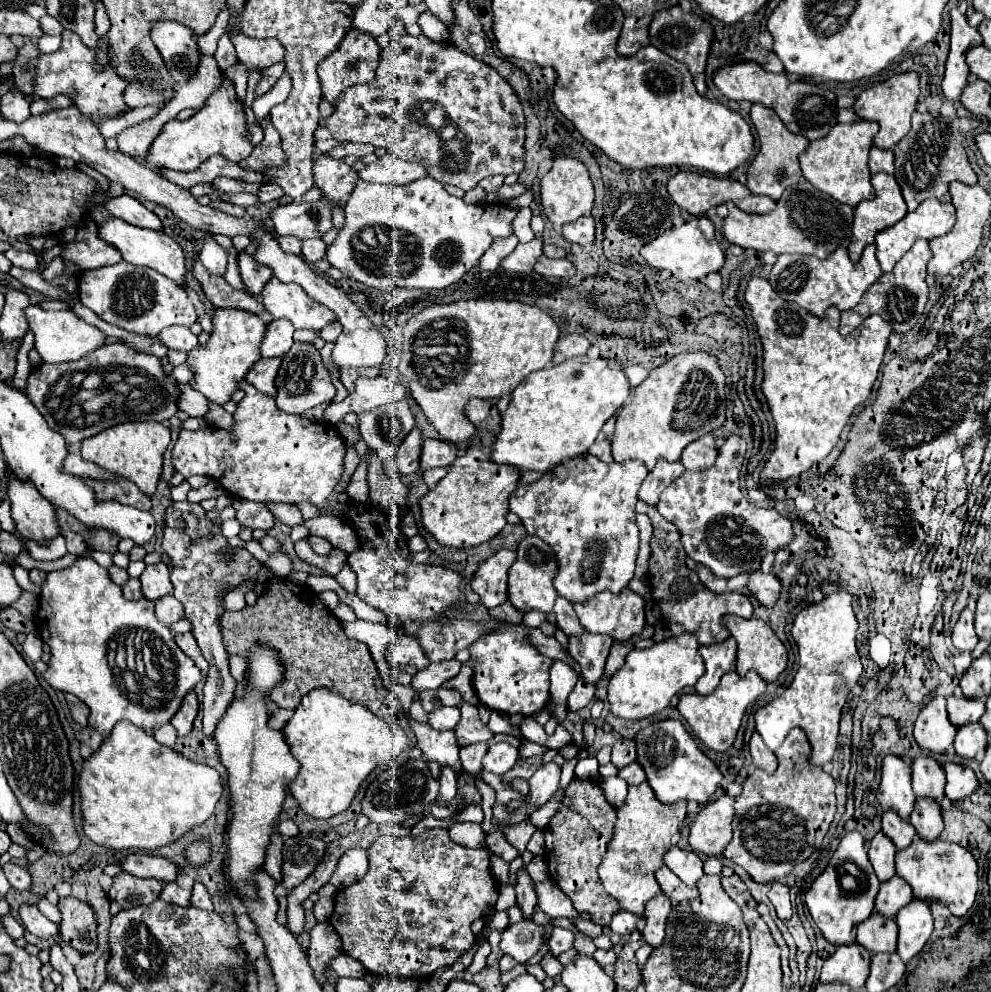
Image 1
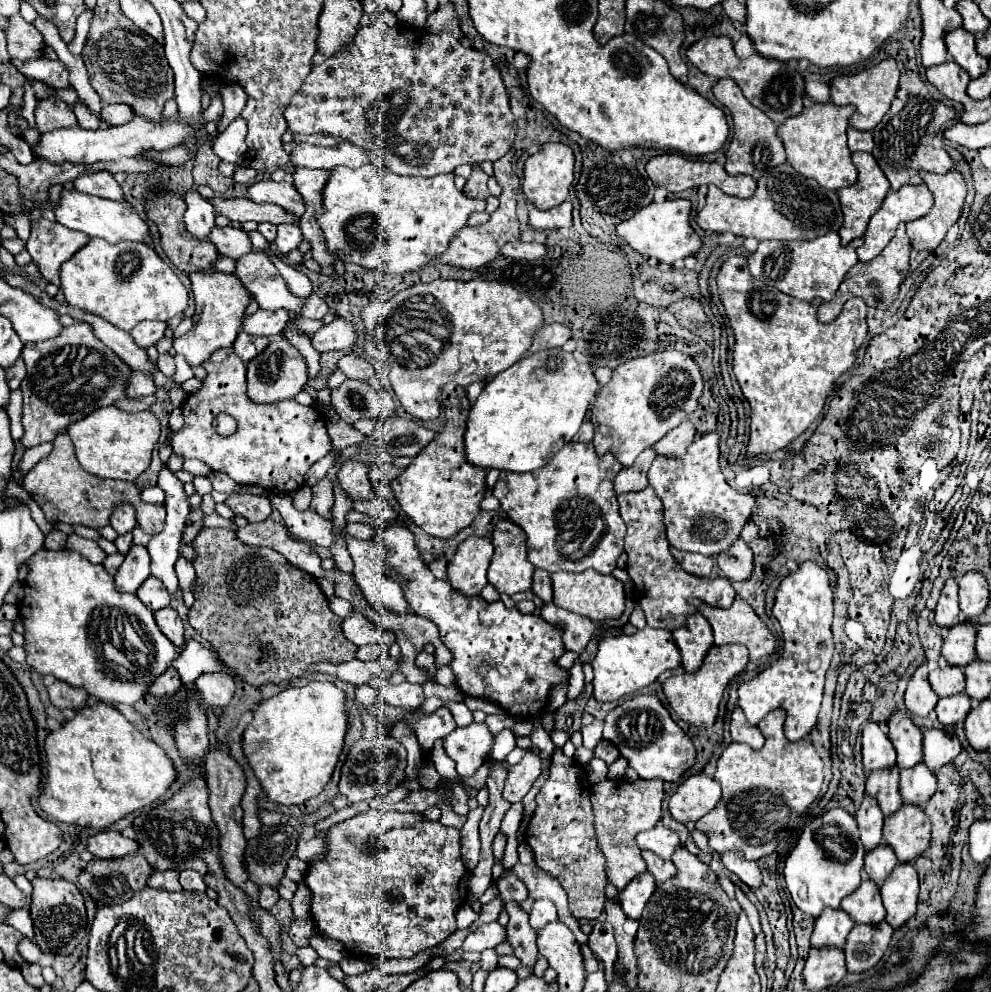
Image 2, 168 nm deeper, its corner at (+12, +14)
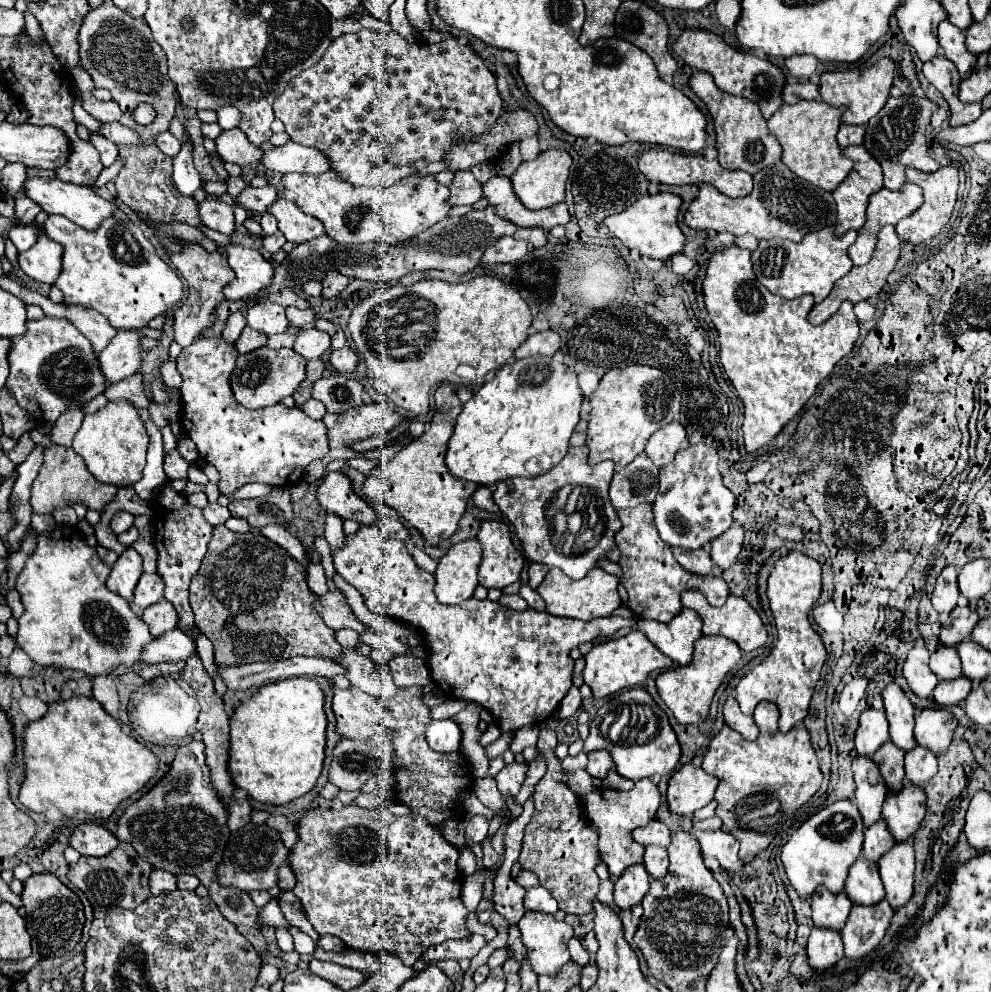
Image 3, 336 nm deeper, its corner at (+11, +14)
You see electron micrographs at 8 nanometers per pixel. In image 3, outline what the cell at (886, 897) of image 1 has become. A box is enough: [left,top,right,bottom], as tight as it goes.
[863,820,895,862]

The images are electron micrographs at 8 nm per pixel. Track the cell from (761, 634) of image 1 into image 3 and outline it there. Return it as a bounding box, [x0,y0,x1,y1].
[681,590,767,652]

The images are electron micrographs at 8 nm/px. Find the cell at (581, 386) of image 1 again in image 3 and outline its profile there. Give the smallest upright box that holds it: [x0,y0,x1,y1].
[445,356,583,486]

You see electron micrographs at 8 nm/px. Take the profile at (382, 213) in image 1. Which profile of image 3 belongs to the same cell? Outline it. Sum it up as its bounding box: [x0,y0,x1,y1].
[281,172,447,244]

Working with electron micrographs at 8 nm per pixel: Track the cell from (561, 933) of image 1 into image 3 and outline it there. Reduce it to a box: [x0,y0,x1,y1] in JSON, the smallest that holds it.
[523,886,559,914]

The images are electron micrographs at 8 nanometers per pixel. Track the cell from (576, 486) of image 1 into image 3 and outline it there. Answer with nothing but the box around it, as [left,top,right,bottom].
[493,446,621,580]

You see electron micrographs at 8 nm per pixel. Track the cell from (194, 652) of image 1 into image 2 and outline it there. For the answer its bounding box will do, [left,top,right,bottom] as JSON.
[154,606,186,646]

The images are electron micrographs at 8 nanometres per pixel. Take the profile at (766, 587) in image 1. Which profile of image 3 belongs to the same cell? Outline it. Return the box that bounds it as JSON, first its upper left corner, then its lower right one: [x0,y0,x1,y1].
[711,522,743,568]

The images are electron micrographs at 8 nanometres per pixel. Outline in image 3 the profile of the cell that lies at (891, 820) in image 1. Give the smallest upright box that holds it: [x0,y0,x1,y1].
[873,740,905,790]

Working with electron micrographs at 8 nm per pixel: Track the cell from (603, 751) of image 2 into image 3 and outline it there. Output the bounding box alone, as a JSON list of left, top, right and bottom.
[587,750,613,778]

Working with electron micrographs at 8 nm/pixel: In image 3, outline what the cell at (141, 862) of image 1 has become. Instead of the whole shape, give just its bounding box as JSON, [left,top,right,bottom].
[19,696,157,856]

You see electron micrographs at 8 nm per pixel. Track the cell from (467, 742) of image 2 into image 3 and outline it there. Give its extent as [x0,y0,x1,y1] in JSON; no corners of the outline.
[425,720,461,752]

